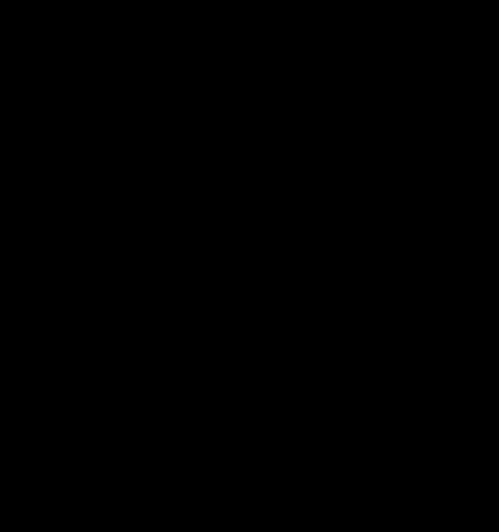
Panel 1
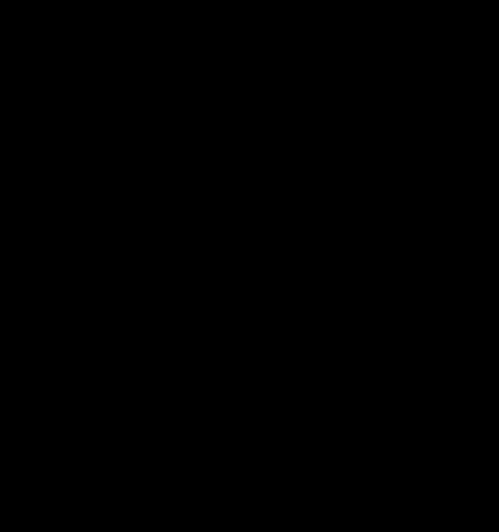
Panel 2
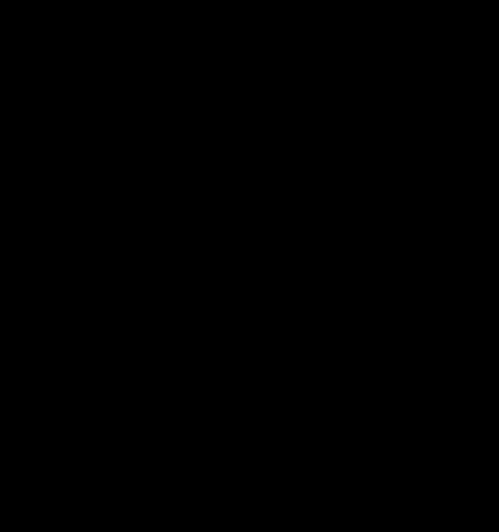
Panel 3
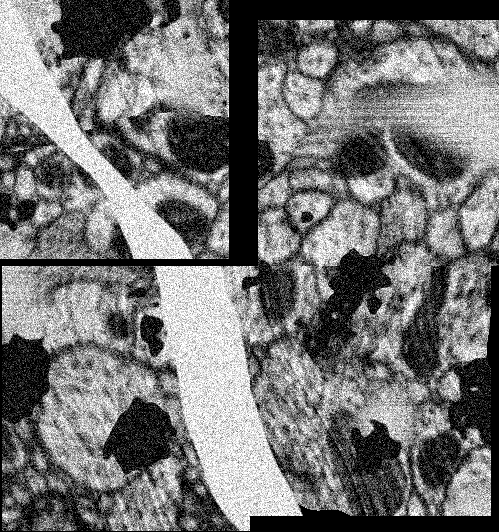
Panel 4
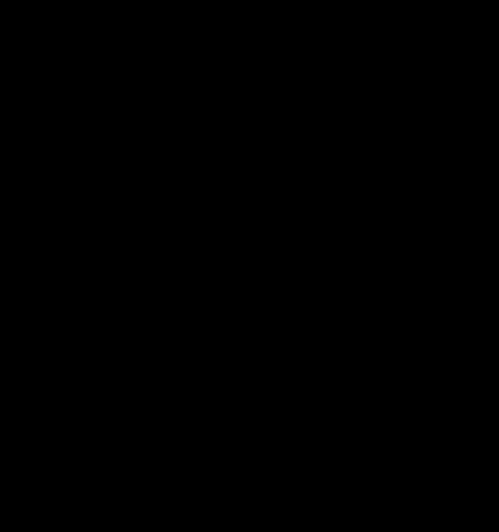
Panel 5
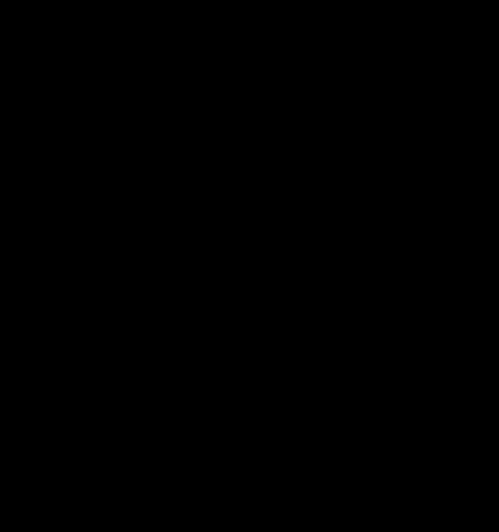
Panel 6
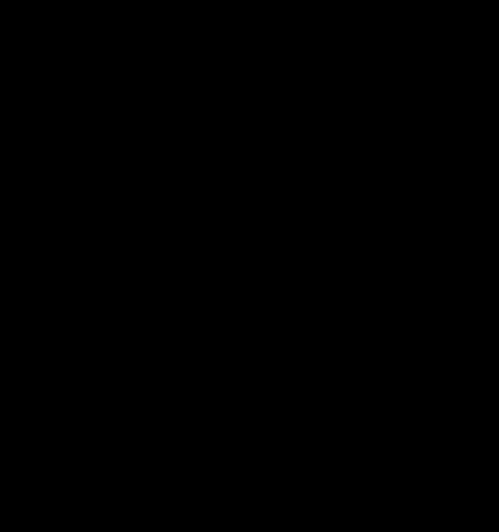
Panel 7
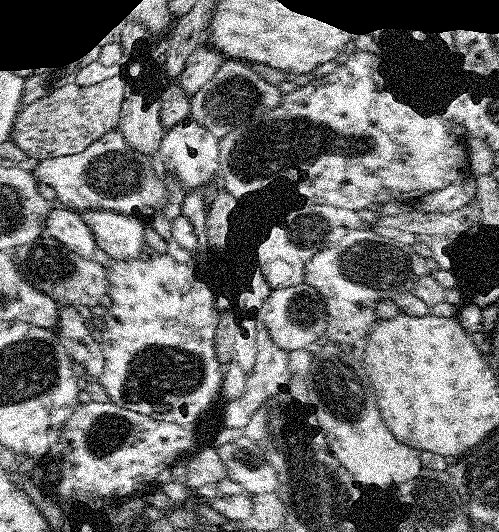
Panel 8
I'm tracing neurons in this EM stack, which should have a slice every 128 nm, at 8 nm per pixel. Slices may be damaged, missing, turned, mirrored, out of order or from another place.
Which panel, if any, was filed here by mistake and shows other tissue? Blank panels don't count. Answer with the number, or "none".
none

